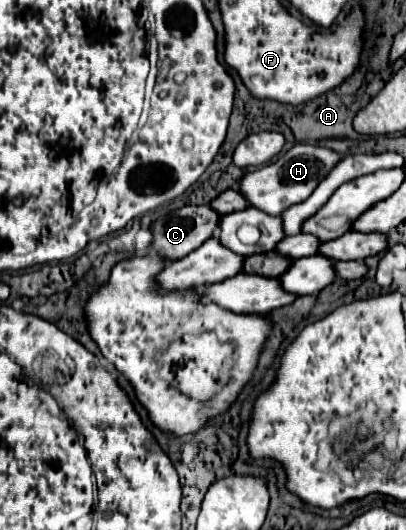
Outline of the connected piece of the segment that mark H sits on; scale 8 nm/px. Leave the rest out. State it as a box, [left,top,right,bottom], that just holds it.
[236,145,340,215]

